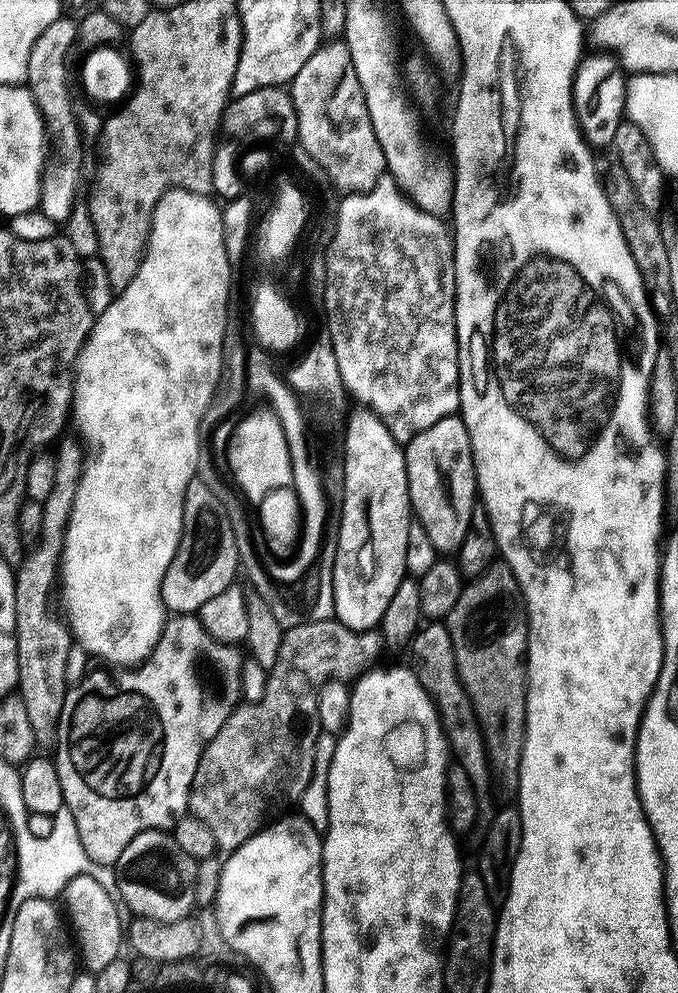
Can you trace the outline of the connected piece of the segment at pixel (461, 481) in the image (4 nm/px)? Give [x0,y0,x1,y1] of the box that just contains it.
[404,414,478,553]

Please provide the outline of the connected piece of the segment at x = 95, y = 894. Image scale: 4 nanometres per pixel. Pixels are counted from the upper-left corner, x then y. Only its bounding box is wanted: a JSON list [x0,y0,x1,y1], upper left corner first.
[62,874,121,974]

